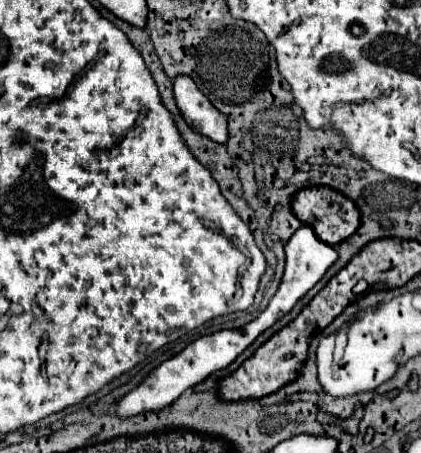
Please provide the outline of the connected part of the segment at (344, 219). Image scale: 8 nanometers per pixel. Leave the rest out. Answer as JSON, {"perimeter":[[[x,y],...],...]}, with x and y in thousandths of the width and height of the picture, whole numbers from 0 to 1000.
{"perimeter":[[[729,413],[729,417],[715,417],[710,426],[696,430],[691,461],[696,461],[701,479],[720,497],[743,501],[748,519],[762,532],[781,536],[781,541],[800,541],[800,536],[819,532],[853,501],[853,461],[838,453],[834,439],[815,435],[810,426],[800,426],[800,422],[781,417],[781,413]]]}

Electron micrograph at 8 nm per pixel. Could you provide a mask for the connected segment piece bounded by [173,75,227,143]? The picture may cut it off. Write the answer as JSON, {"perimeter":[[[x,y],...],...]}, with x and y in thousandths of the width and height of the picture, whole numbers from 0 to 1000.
{"perimeter":[[[420,166],[411,174],[411,210],[430,254],[458,289],[473,289],[473,298],[487,298],[511,316],[539,311],[539,263],[468,196],[454,170]]]}

